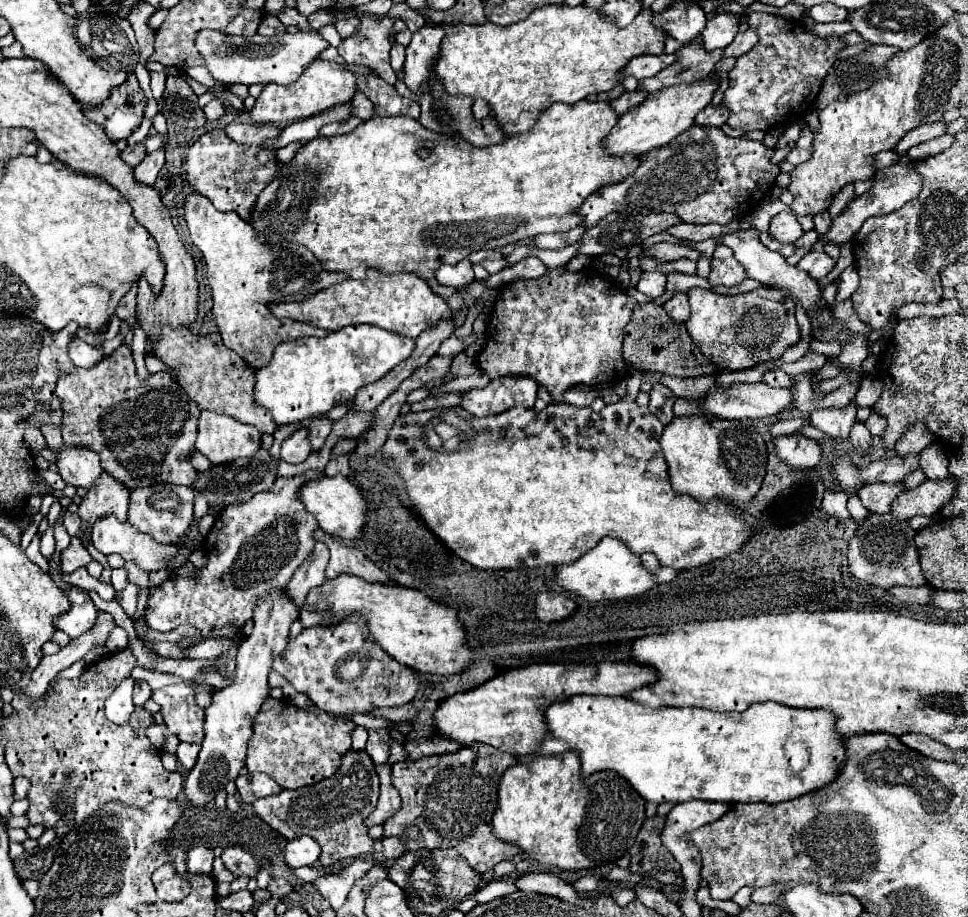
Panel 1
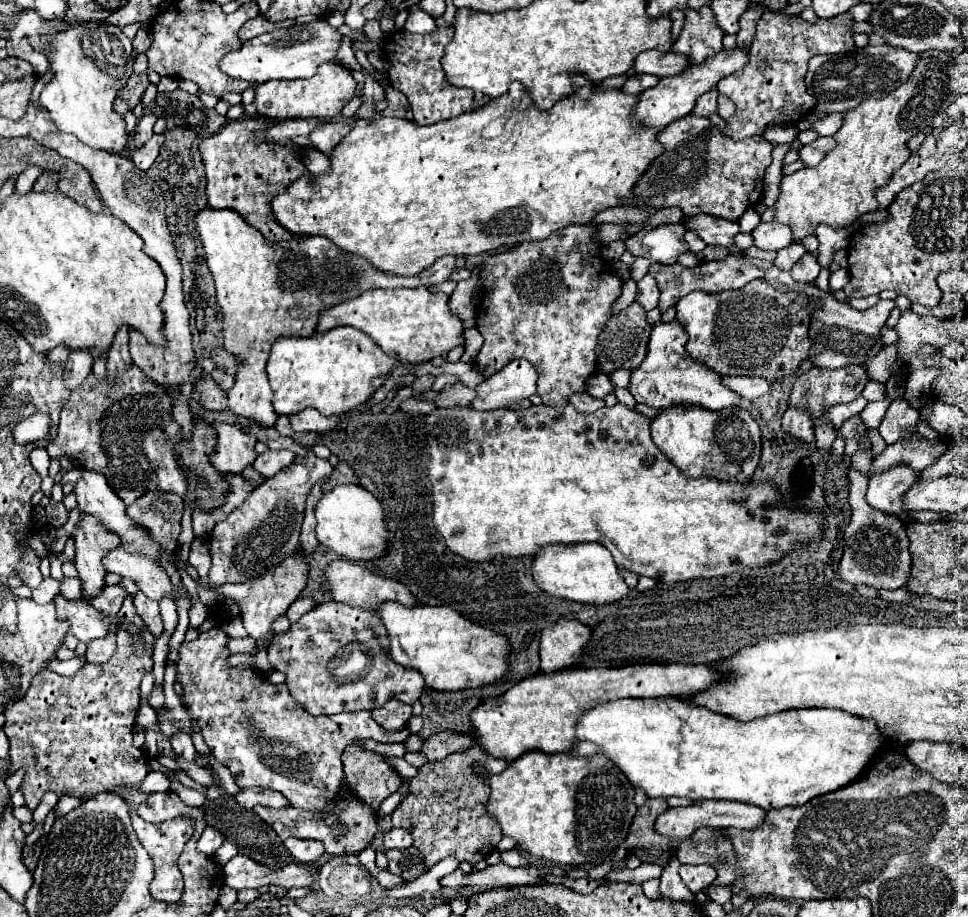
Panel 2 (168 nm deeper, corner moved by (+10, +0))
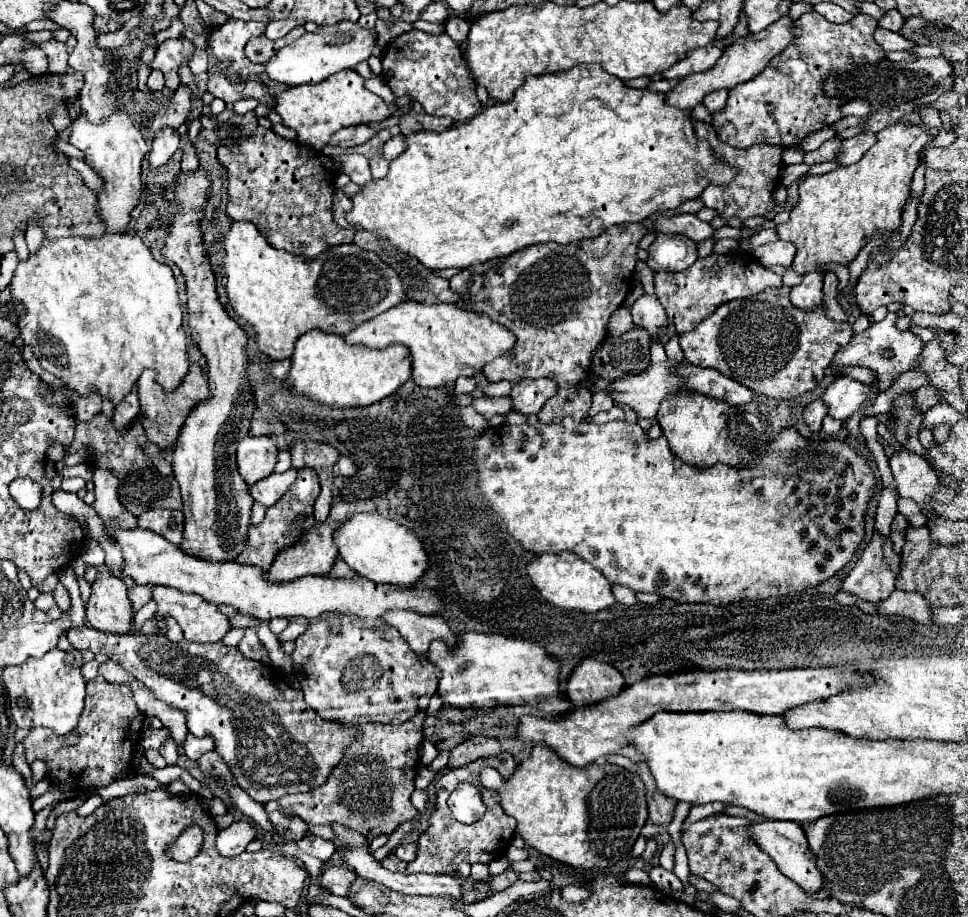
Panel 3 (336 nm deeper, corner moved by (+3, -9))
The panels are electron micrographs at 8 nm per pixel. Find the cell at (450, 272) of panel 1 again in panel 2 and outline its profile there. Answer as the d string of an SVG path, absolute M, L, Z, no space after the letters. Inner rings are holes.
M201 209L193 223L215 281L217 305L223 311L223 347L237 359L235 385L227 395L229 409L241 417L267 425L277 419L271 405L273 391L265 373L265 363L277 337L311 337L321 309L357 297L367 289L429 287L447 281L457 269L457 257L445 255L419 275L385 275L371 267L367 259L339 251L327 237L299 237L293 241L269 243L231 209Z

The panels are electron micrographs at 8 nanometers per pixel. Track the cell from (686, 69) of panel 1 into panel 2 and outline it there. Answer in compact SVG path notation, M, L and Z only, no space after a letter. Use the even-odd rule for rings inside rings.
M709 3L701 7L701 11L687 9L685 25L679 39L673 43L673 53L683 53L689 59L689 67L703 63L711 55L715 55L723 41L723 31L715 25L715 17L709 9Z

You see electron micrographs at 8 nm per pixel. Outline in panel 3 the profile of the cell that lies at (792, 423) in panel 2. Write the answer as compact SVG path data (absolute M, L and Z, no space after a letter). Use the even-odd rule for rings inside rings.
M814 400L804 408L804 422L810 426L810 430L818 432L822 428L822 420L828 414L828 408L822 400Z

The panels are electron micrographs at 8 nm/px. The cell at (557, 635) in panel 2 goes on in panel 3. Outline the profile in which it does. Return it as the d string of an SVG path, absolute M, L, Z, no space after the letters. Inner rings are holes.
M584 658L568 680L568 698L574 706L596 704L606 696L616 696L624 688L622 674L610 664Z

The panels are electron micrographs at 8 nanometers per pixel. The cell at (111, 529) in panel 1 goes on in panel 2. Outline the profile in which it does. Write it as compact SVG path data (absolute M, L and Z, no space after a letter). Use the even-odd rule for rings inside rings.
M123 545L111 549L111 553L107 553L103 557L103 567L111 573L133 579L135 585L151 599L159 601L163 597L163 593L173 595L173 587L169 583L167 573L163 571L163 567L157 565L155 561L147 559L145 555L127 553Z

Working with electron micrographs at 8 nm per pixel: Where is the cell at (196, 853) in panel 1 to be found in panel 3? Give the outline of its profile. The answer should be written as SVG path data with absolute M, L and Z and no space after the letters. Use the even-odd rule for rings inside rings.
M234 822L232 826L218 832L216 846L222 856L238 856L246 850L248 842L256 838L256 828L250 822Z

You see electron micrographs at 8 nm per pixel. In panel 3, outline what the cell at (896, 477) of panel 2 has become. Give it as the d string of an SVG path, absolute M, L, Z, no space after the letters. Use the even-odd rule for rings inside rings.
M896 452L890 458L890 468L896 480L896 490L900 498L910 498L922 508L928 494L940 490L940 482L932 466L918 454Z

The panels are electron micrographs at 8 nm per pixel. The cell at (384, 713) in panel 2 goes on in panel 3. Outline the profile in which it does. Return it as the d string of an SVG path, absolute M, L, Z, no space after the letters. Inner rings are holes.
M418 712L404 724L358 724L358 736L342 754L342 760L330 772L326 784L306 794L290 794L280 798L280 808L290 808L306 824L342 824L358 830L366 840L380 834L392 834L396 826L410 820L416 810L410 804L414 778L420 764L420 744L424 740L422 726L426 712Z

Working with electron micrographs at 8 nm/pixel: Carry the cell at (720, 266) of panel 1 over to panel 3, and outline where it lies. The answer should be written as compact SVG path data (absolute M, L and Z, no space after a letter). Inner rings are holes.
M710 254L706 258L698 258L686 272L658 272L654 278L656 298L666 308L668 318L674 322L678 334L690 332L698 326L698 320L704 320L718 308L718 304L726 304L730 300L744 300L766 288L780 288L782 276L764 268L754 260L754 256L723 256Z

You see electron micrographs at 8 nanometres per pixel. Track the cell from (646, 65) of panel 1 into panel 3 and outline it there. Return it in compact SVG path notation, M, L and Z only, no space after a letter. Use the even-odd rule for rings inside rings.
M710 44L710 46L688 52L686 60L680 60L678 64L670 66L668 70L662 72L662 76L666 80L674 80L674 78L684 78L684 76L696 74L696 72L706 72L718 62L718 58L720 58L720 48Z

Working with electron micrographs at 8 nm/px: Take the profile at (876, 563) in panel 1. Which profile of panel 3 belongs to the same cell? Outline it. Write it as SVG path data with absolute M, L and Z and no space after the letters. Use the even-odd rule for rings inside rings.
M874 532L856 566L840 584L840 590L866 602L880 602L894 592L900 562L900 556L892 550L892 540Z

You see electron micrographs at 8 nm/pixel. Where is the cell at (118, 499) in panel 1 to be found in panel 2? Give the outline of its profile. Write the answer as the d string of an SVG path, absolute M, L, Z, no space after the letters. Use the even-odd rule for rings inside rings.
M83 513L73 533L75 541L75 565L83 579L83 597L93 597L103 585L107 571L103 569L101 557L119 545L119 537L103 527L95 515Z

